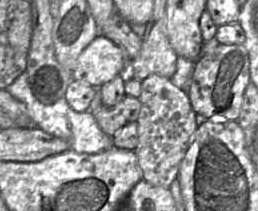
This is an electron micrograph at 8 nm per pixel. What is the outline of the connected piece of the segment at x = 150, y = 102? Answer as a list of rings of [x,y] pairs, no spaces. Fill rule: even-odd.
[[[150,75],[141,82],[139,99],[138,142],[134,149],[138,165],[145,181],[154,186],[170,188],[198,128],[197,114],[191,106],[187,91],[159,75]]]

